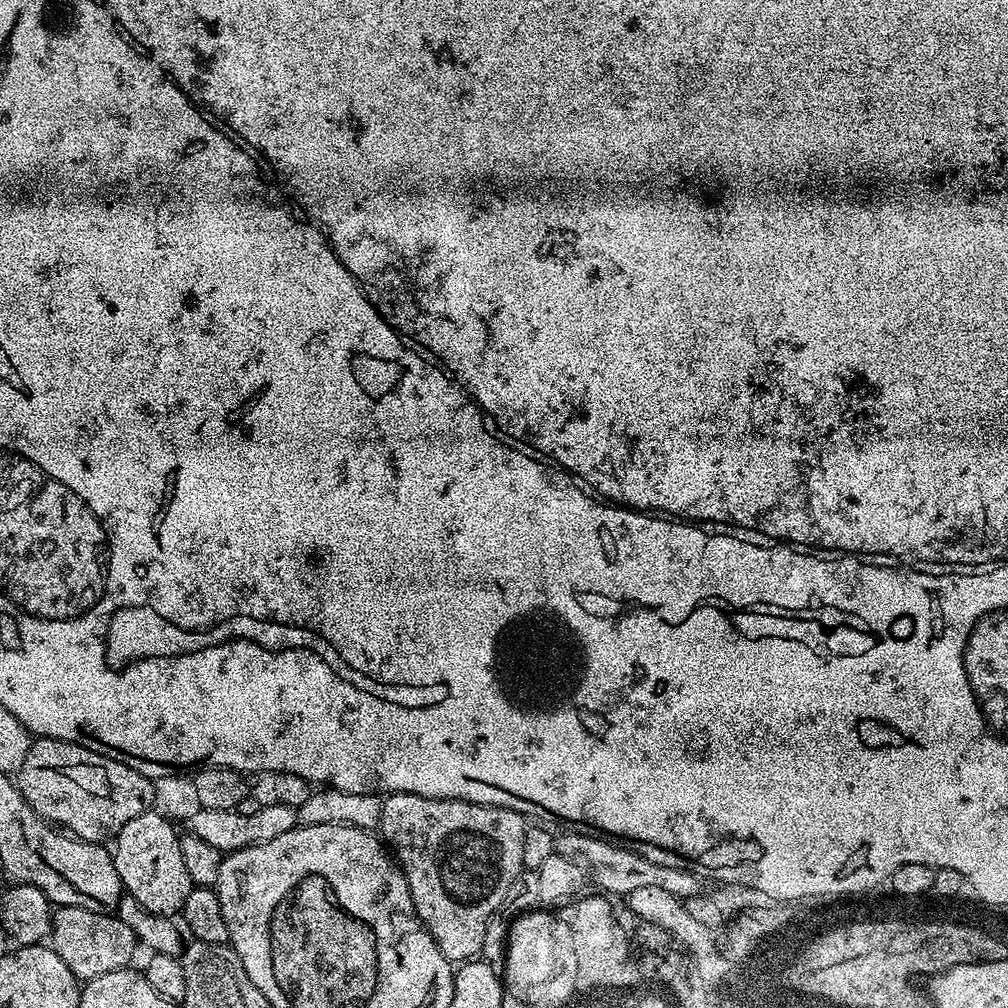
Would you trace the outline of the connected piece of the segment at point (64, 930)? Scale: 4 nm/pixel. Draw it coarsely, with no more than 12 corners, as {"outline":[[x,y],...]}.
{"outline":[[57,907],[50,946],[77,981],[129,967],[119,915]]}

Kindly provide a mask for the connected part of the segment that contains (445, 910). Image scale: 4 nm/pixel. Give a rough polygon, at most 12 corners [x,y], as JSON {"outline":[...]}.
{"outline":[[393,792],[379,835],[447,960],[524,868],[526,817]]}

